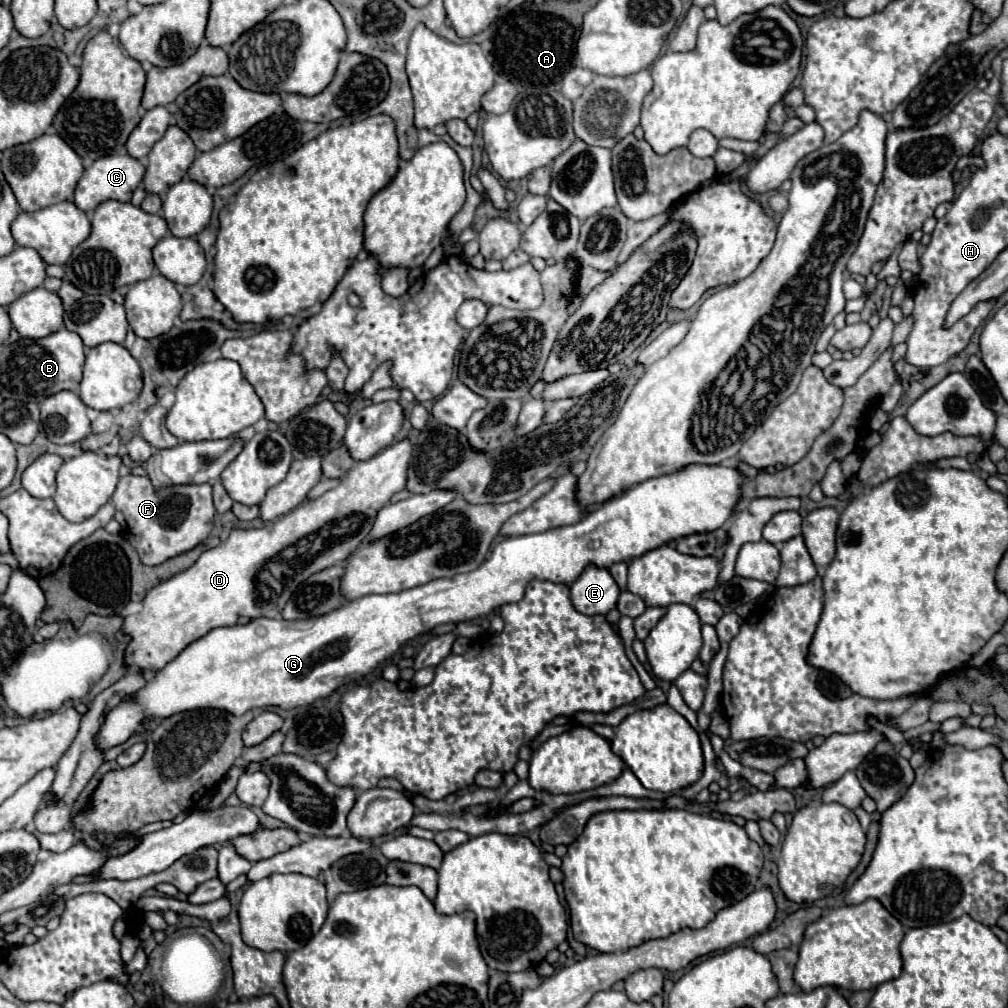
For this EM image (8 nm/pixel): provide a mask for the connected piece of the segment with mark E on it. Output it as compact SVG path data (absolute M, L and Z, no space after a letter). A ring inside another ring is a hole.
M587 567L571 585L571 601L583 615L605 615L617 605L619 587L607 569Z

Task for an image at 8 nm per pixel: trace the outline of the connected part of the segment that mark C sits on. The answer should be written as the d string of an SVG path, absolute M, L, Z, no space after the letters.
M125 155L125 157L105 157L105 159L99 159L99 161L93 163L93 167L85 169L83 177L79 179L77 189L75 189L75 205L81 211L91 213L99 203L103 203L107 199L131 201L131 195L139 187L143 175L145 175L145 167L137 159L133 159L129 155Z

